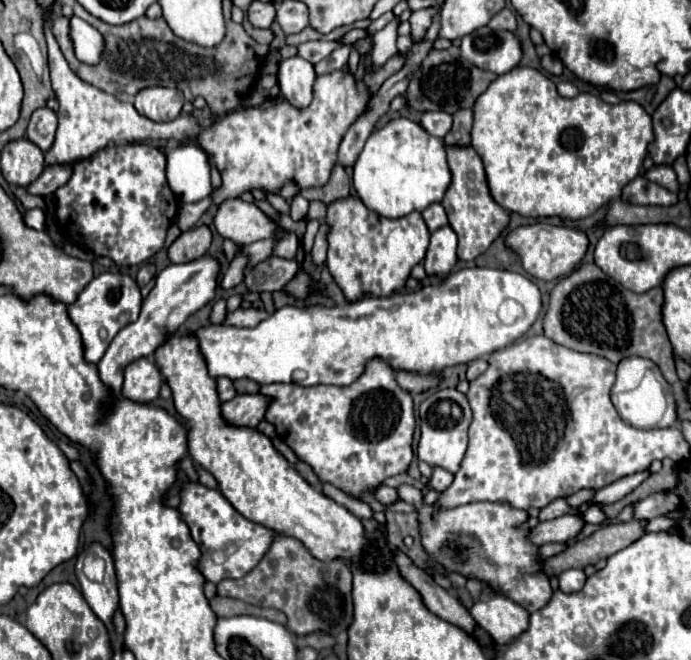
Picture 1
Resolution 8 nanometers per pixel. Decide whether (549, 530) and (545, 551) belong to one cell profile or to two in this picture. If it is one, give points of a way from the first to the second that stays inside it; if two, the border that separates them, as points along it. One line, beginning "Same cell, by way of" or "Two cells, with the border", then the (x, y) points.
Two cells, with the border (538, 546), (542, 546), (544, 545), (544, 543), (566, 542)

